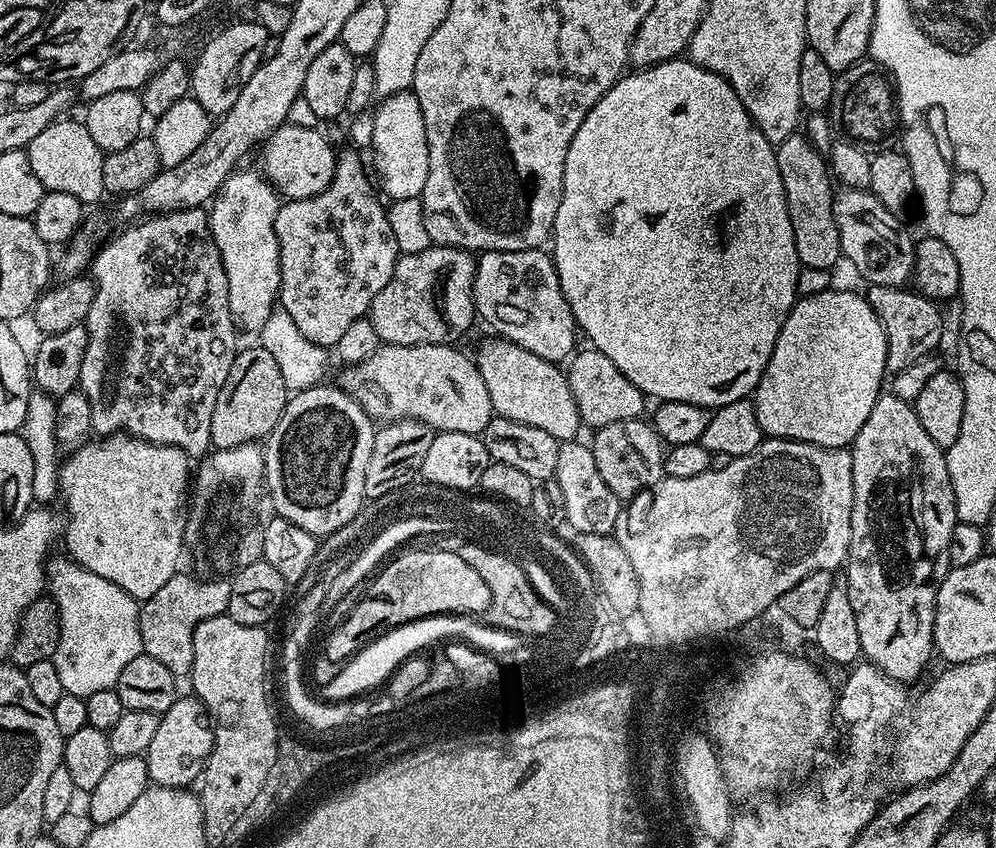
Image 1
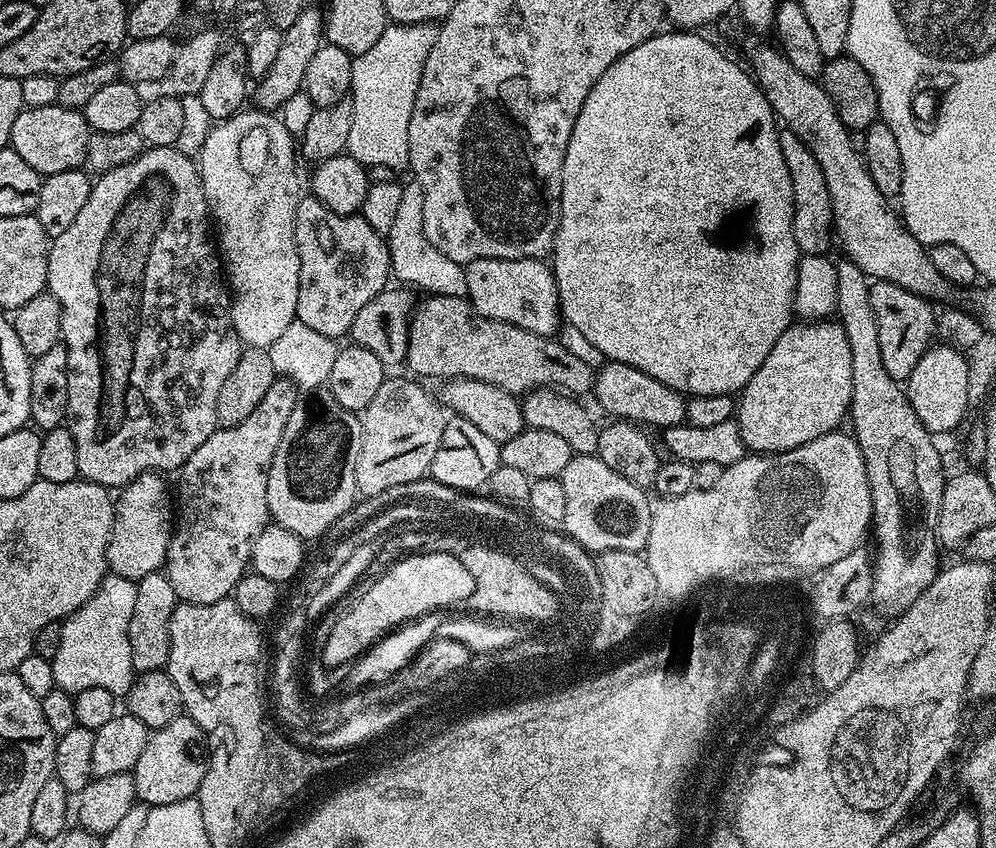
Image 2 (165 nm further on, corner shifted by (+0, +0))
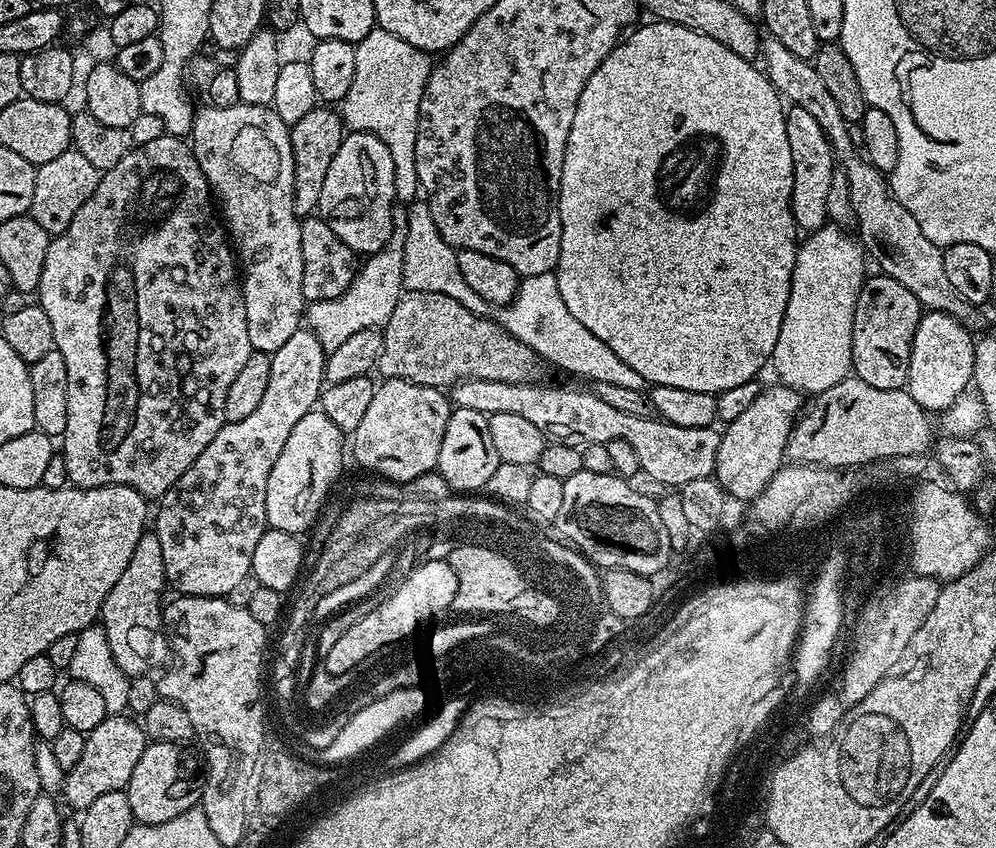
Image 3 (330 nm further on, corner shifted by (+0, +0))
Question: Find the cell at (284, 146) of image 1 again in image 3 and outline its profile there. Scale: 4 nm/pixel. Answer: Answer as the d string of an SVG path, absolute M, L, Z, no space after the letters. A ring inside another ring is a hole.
M349 131L322 185L318 215L357 254L371 254L388 244L392 210L398 204L394 190L394 158L386 150L386 142L369 132Z

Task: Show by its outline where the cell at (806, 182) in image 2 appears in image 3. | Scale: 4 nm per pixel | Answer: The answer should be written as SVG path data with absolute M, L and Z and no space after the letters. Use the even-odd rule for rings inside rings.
M795 106L785 111L786 138L790 141L790 158L794 161L792 217L801 233L811 234L826 220L826 194L830 194L830 178L838 167L832 147L818 122L810 113Z

